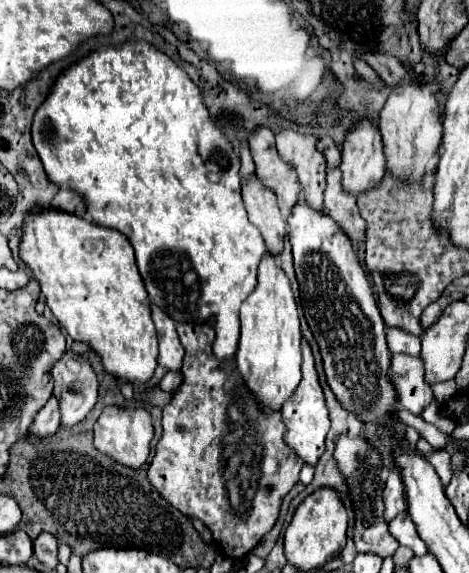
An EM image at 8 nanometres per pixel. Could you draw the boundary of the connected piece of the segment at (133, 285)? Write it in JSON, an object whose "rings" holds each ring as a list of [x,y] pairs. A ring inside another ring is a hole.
{"rings":[[[52,206],[32,208],[22,224],[20,258],[30,268],[32,276],[38,278],[40,290],[46,296],[46,306],[52,310],[58,322],[74,340],[88,342],[92,350],[100,354],[106,372],[128,382],[144,384],[150,380],[154,368],[158,366],[158,338],[150,316],[150,300],[136,268],[134,248],[122,232],[88,222],[68,212],[60,212]]]}

